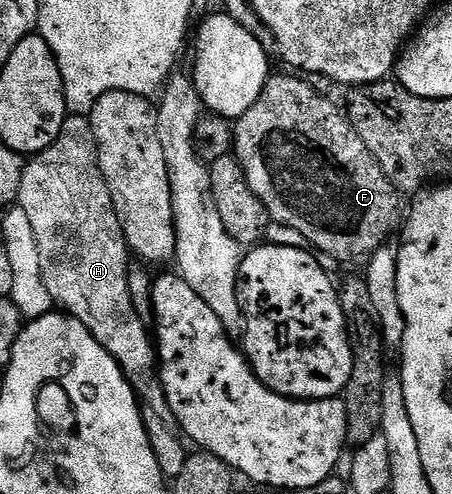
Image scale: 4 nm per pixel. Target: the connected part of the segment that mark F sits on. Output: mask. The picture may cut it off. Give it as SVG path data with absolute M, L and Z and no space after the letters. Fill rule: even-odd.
M275 73L268 79L256 104L233 123L232 153L244 168L248 188L256 192L273 221L296 228L318 254L332 256L339 264L366 264L379 248L391 241L393 234L395 237L404 218L403 199L387 180L376 156L368 152L368 144L360 140L349 117L339 107L338 111L316 87L309 86L305 77L285 73Z

